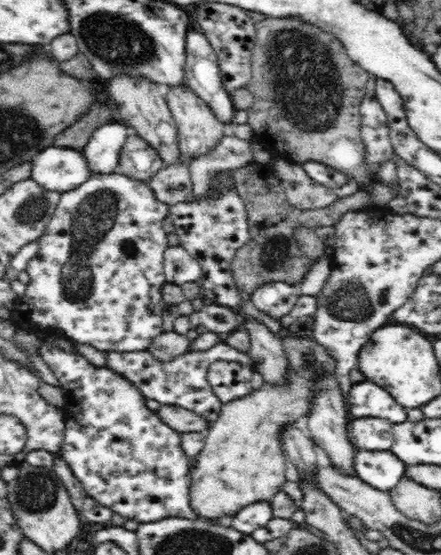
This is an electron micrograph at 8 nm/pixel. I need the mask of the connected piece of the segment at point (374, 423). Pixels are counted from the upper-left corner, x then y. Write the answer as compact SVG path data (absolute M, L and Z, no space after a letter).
M356 418L349 422L350 442L356 450L388 450L393 445L392 423L382 418Z

